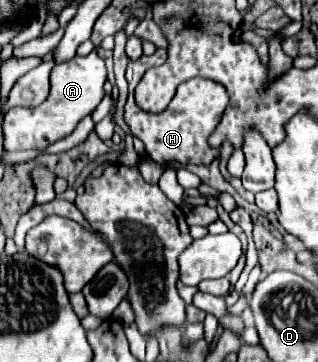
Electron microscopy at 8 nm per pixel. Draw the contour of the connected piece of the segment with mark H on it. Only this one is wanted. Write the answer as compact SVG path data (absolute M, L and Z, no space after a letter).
M161 48L153 56L141 56L137 62L133 62L133 78L129 82L129 100L125 104L125 122L129 124L131 134L145 144L147 156L153 158L155 162L161 162L165 166L173 160L183 162L183 164L211 164L219 156L219 152L215 148L209 148L207 138L217 128L217 124L223 116L223 110L227 108L227 102L229 102L229 96L221 84L217 84L213 80L205 80L205 78L191 78L189 82L179 84L173 100L161 114L143 112L135 104L133 90L139 84L145 70L164 64L167 56L167 50Z

